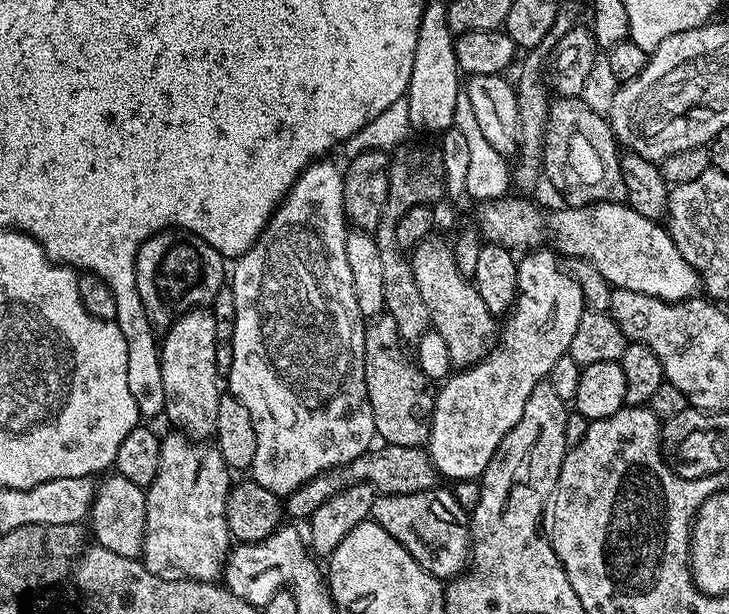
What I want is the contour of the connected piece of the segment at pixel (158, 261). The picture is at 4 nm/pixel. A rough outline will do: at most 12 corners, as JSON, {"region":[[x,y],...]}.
{"region":[[192,232],[142,242],[134,291],[157,329],[208,306],[225,257]]}

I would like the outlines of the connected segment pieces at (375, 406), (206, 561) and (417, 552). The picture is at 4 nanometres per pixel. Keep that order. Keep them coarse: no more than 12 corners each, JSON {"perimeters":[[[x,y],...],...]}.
{"perimeters":[[[389,312],[364,325],[366,394],[384,444],[427,445],[434,388]],[[161,439],[142,562],[221,579],[234,483],[215,443]],[[443,486],[377,495],[371,519],[441,582],[471,557],[469,513]]]}

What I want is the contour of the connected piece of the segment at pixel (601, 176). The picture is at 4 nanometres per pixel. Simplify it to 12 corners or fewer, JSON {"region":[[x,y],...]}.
{"region":[[553,99],[543,175],[571,208],[623,203],[612,125]]}

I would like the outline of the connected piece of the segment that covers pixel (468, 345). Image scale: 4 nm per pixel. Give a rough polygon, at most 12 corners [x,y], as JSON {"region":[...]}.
{"region":[[452,248],[411,249],[414,282],[453,369],[492,351],[498,320]]}

